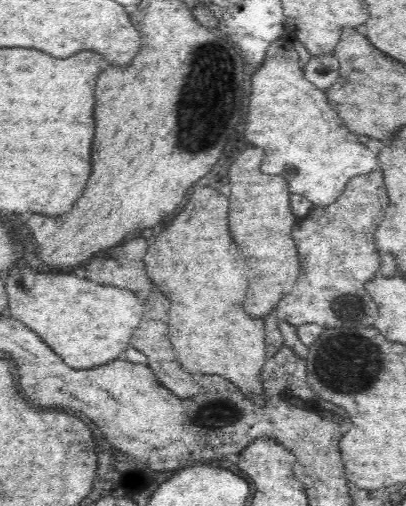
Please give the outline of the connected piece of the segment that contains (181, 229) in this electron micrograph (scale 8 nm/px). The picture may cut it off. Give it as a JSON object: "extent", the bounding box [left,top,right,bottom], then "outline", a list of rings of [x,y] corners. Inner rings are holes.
{"extent":[145,188,266,405],"outline":[[[197,188],[189,204],[175,216],[175,220],[157,236],[157,242],[149,246],[145,256],[147,272],[154,286],[159,286],[163,294],[171,300],[168,335],[177,351],[178,360],[189,372],[203,375],[217,374],[236,384],[243,394],[255,404],[263,405],[266,400],[261,371],[266,355],[265,324],[263,320],[251,318],[243,310],[243,300],[247,294],[247,262],[239,246],[229,234],[227,222],[229,200],[215,188]]]}

